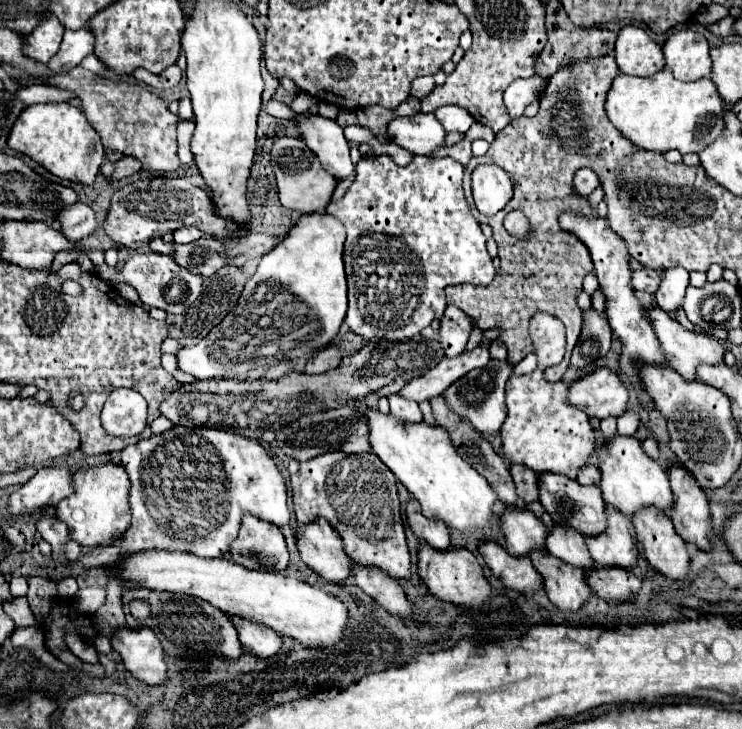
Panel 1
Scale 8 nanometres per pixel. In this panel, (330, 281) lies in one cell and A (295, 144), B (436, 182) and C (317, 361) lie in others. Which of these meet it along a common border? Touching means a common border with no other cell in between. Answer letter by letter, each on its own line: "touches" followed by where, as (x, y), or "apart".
A: touches (313, 213)
B: touches (342, 260)
C: touches (320, 349)

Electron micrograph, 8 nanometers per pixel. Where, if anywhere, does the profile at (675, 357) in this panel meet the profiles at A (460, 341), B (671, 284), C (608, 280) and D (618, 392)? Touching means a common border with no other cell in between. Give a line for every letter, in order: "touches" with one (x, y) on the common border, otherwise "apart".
A: apart
B: touches (664, 311)
C: touches (657, 338)
D: apart

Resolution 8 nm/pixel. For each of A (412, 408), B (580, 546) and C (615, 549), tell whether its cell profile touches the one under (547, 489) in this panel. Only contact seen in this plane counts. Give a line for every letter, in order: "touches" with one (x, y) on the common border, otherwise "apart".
A: apart
B: touches (573, 529)
C: touches (605, 528)

